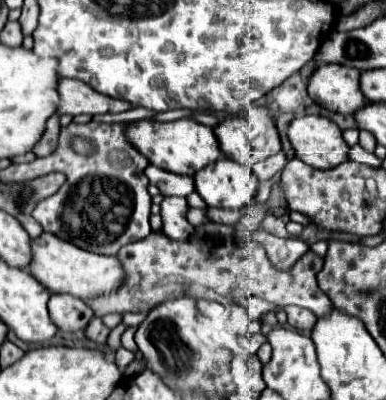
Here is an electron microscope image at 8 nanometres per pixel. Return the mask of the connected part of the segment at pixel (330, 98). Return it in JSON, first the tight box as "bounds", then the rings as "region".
{"bounds":[307,63,367,115],"region":[[[331,63],[309,75],[307,93],[317,105],[343,115],[353,115],[367,101],[359,91],[359,71]]]}

